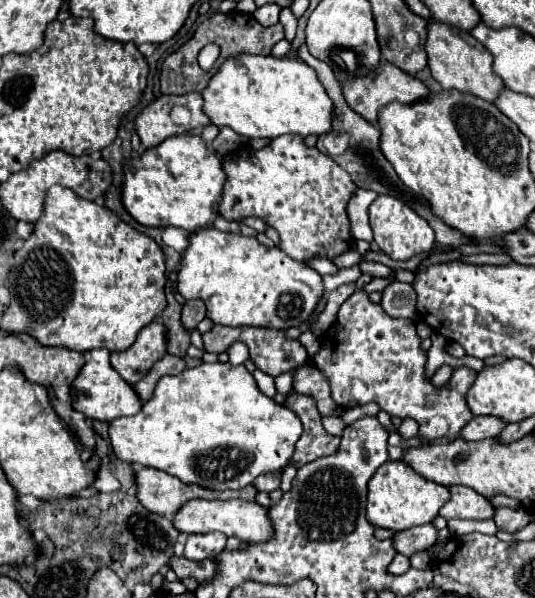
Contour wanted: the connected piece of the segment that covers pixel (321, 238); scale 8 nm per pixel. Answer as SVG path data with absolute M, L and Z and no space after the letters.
M294 135L276 137L260 151L238 147L220 159L226 173L220 217L226 221L262 217L280 233L280 249L296 261L306 261L312 255L330 259L350 249L346 203L356 185L328 155L306 147L304 139Z

